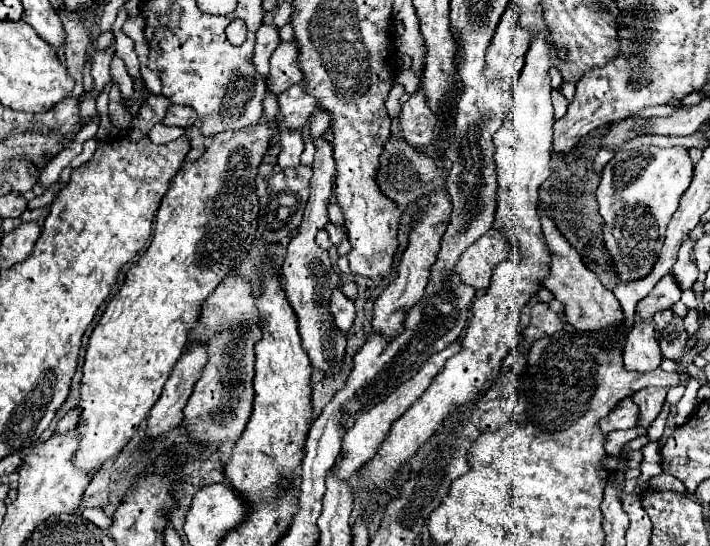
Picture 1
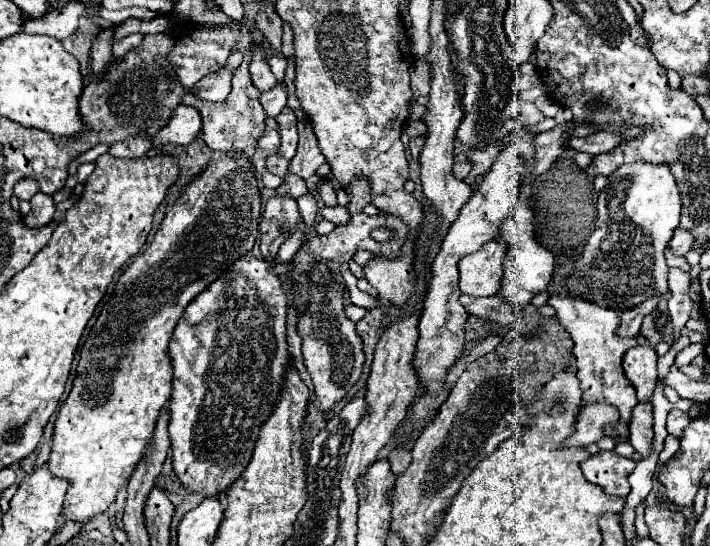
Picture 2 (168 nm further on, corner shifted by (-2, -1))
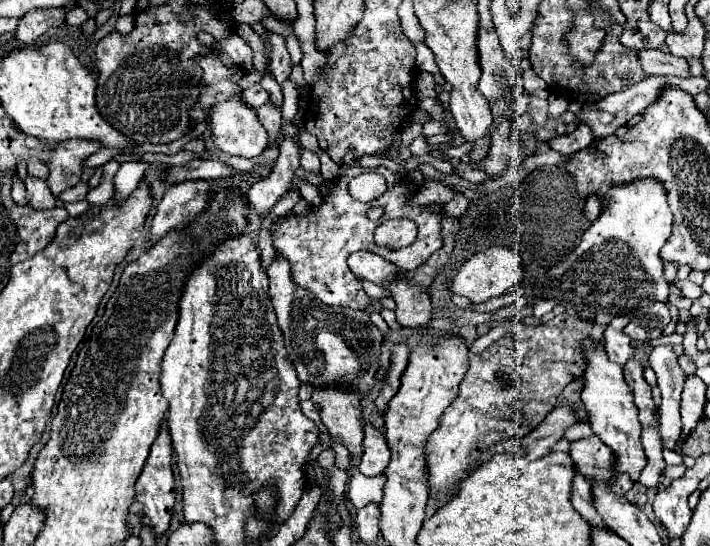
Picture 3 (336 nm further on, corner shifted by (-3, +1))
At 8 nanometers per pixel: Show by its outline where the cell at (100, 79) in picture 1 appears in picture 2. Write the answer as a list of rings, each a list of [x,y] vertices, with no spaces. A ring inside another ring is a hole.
[[[133,19],[133,21],[125,21],[125,23],[121,23],[117,29],[115,29],[115,41],[117,39],[121,39],[121,37],[125,37],[125,35],[131,35],[131,33],[137,33],[139,31],[139,21],[137,19]]]

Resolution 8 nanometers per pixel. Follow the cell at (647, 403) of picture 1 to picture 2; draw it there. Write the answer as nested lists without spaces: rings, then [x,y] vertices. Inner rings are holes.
[[[639,403],[631,417],[629,443],[645,459],[653,447],[653,407],[651,403]]]

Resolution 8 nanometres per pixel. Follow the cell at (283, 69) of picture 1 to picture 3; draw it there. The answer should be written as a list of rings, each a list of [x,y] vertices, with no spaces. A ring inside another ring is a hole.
[[[272,101],[268,103],[268,105],[264,105],[264,107],[260,107],[258,109],[258,119],[260,119],[260,123],[264,125],[264,129],[268,131],[268,137],[270,137],[270,143],[276,139],[276,135],[278,135],[278,131],[280,131],[280,125],[282,125],[282,111],[280,111],[280,107],[276,107]]]

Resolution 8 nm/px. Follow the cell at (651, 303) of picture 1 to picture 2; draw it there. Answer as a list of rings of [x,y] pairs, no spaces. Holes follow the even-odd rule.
[[[661,297],[651,299],[651,301],[645,301],[645,303],[641,303],[641,305],[639,305],[639,307],[635,307],[635,309],[621,311],[621,317],[619,317],[621,321],[619,321],[617,335],[619,335],[619,337],[637,337],[643,317],[645,317],[647,313],[651,313],[651,311],[657,307],[659,299],[661,299]]]

